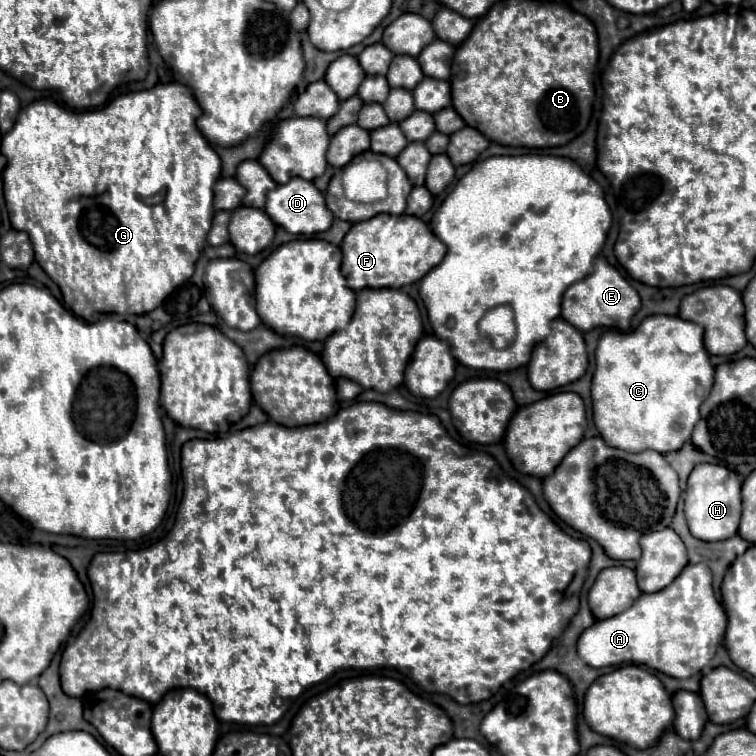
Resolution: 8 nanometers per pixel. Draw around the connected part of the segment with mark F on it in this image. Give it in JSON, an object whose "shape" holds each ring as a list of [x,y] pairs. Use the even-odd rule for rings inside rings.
{"shape":[[[379,214],[351,226],[341,244],[341,272],[351,290],[361,288],[403,288],[419,282],[447,254],[447,246],[417,216]]]}

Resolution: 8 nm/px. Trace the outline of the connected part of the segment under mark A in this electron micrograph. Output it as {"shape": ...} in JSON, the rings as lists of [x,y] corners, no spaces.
{"shape":[[[705,562],[687,564],[667,588],[653,594],[641,594],[639,600],[619,616],[597,620],[583,630],[577,642],[577,654],[593,668],[633,662],[673,678],[689,678],[705,670],[715,656],[727,626],[727,614],[717,602],[711,582],[711,568]]]}

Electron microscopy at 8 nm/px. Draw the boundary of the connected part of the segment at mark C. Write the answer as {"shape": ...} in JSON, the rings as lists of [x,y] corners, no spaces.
{"shape":[[[653,314],[633,332],[607,330],[601,334],[595,350],[595,372],[591,384],[593,422],[605,444],[611,444],[613,448],[627,452],[657,450],[661,454],[679,450],[691,438],[691,432],[699,422],[699,406],[711,390],[713,372],[709,354],[703,348],[703,328],[679,316]]]}

